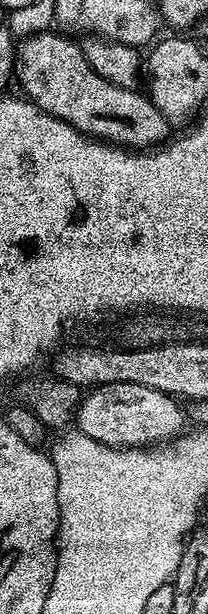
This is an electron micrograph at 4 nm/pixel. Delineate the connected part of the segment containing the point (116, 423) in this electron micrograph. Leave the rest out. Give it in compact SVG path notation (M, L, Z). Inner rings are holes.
M132 383L100 384L89 388L81 396L76 412L76 427L79 432L92 441L100 441L109 447L141 447L143 449L151 445L165 445L171 440L183 434L188 423L187 416L178 408L179 400L175 396L148 388L147 385Z

